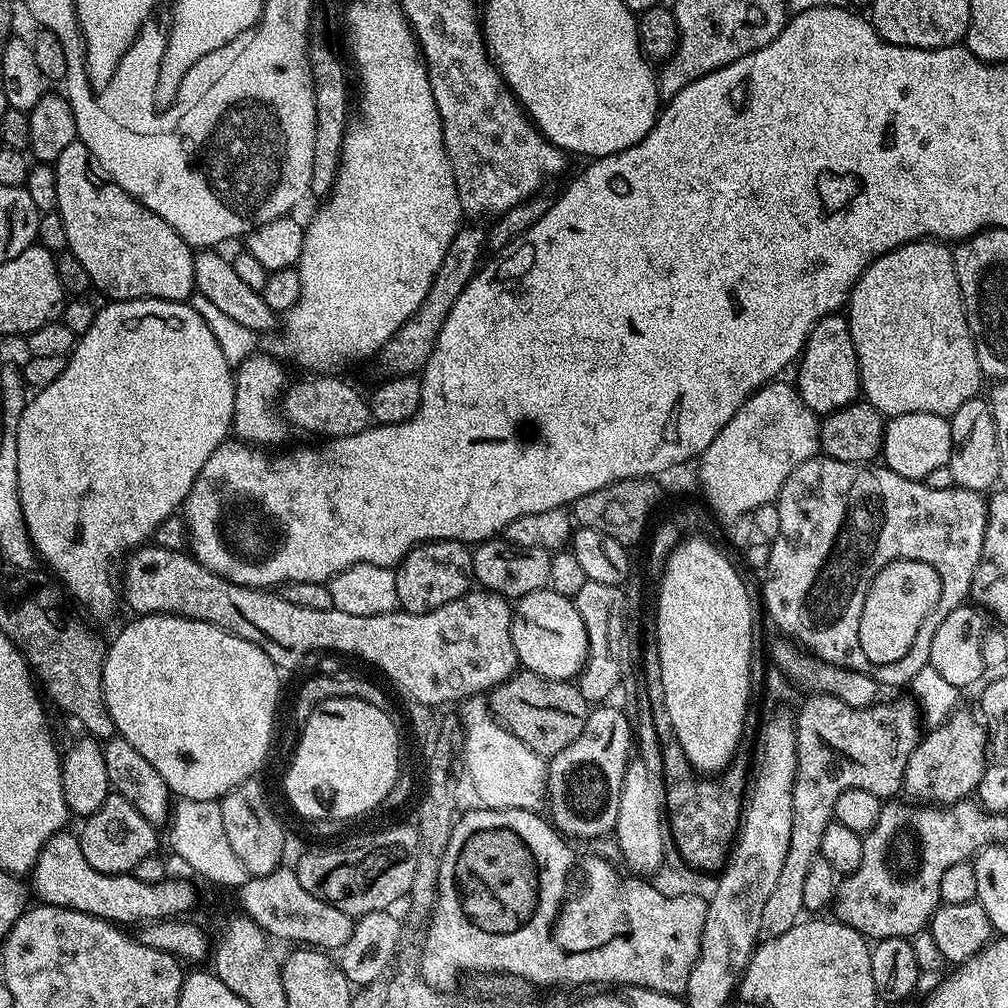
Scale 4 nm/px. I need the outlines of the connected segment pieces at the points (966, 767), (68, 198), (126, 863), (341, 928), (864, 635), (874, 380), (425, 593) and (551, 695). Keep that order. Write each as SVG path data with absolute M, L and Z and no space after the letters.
M963 710L952 713L941 724L935 725L932 732L923 737L916 745L914 754L910 754L910 762L906 762L906 774L904 775L903 795L912 802L931 802L936 806L956 804L959 800L967 800L975 793L976 787L982 782L982 774L988 767L990 753L988 751L988 734L979 719Z
M82 143L66 146L66 150L58 154L54 167L58 186L56 211L60 213L62 222L66 222L67 251L73 252L78 262L86 266L86 274L90 274L93 289L97 293L105 292L108 298L116 302L145 298L184 302L193 295L194 249L179 236L174 226L162 222L158 214L139 204L126 190L97 175L88 148Z
M109 794L106 802L98 806L94 814L90 814L83 821L84 829L78 832L78 839L82 846L82 854L94 870L102 870L102 874L114 874L122 876L135 873L138 862L142 858L150 858L157 855L156 832L157 825L146 822L126 798L115 794Z
M281 866L270 874L249 878L238 890L238 896L239 911L277 941L293 940L296 946L338 950L346 946L346 938L350 938L352 933L353 917L330 906L330 902L322 902L322 898L309 894L302 887L302 882L298 882L298 874L291 867Z
M895 560L878 570L874 582L870 582L866 602L862 602L862 614L858 622L858 642L869 665L901 660L910 646L914 646L922 618L934 610L941 594L942 582L938 578L938 570L926 562Z
M914 240L909 244L901 244L899 248L892 252L887 252L879 256L865 272L857 278L856 284L852 288L852 294L848 297L846 305L846 315L850 334L854 338L854 350L858 354L858 370L860 371L860 391L863 399L872 404L885 417L891 418L910 414L911 412L921 412L922 414L938 414L939 416L951 417L952 413L962 406L962 402L977 399L982 381L982 373L978 366L978 354L974 346L974 338L970 334L968 319L964 313L964 299L958 286L958 274L954 270L953 249L947 243L933 240Z
M432 540L429 544L418 544L410 549L395 569L395 574L400 608L414 614L426 614L430 610L438 610L438 606L446 606L446 602L454 602L458 597L469 591L474 580L472 552L469 545L462 544L459 540Z
M527 670L517 671L497 688L491 689L486 701L501 726L543 758L557 756L566 750L566 746L582 734L590 711L588 699L575 683L547 680Z

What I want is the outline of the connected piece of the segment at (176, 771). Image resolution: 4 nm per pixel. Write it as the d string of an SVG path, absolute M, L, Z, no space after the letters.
M137 615L132 619L136 620L130 621L110 640L104 654L104 697L110 718L114 718L116 731L123 740L130 742L130 746L134 746L134 750L138 750L138 754L142 754L142 758L146 758L146 762L150 762L150 766L154 766L154 770L158 770L158 774L162 774L162 782L166 782L173 797L181 800L219 801L243 780L253 779L268 756L268 747L272 744L272 727L276 724L276 703L280 700L281 669L276 667L276 663L262 649L254 646L254 642L246 642L246 638L238 638L234 633L222 630L210 622L191 620L185 616Z

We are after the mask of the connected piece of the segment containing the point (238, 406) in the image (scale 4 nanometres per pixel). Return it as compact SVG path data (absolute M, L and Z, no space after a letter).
M260 350L245 358L235 369L236 393L232 432L237 441L247 442L253 446L272 446L268 444L283 442L284 428L286 429L286 421L280 405L286 391L283 366L285 367L275 355L267 356L263 350Z

